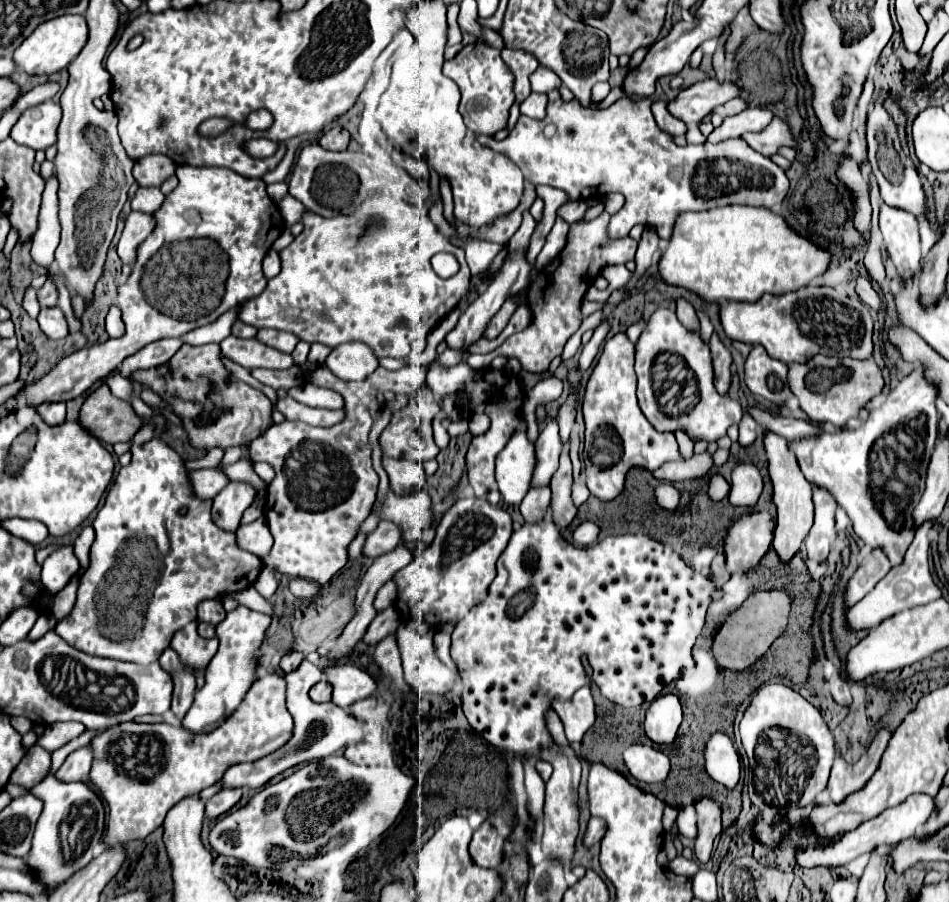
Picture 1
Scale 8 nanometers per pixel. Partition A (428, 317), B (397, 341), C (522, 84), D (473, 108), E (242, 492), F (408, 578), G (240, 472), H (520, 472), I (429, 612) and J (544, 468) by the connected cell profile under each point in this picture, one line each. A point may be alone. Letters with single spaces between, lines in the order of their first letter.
A B
C
D
E
F I
G
H
J

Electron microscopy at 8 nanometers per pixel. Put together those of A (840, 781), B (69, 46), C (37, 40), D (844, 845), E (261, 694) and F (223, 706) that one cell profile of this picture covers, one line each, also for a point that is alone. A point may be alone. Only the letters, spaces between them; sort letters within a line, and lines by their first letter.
A
B C
D
E
F

